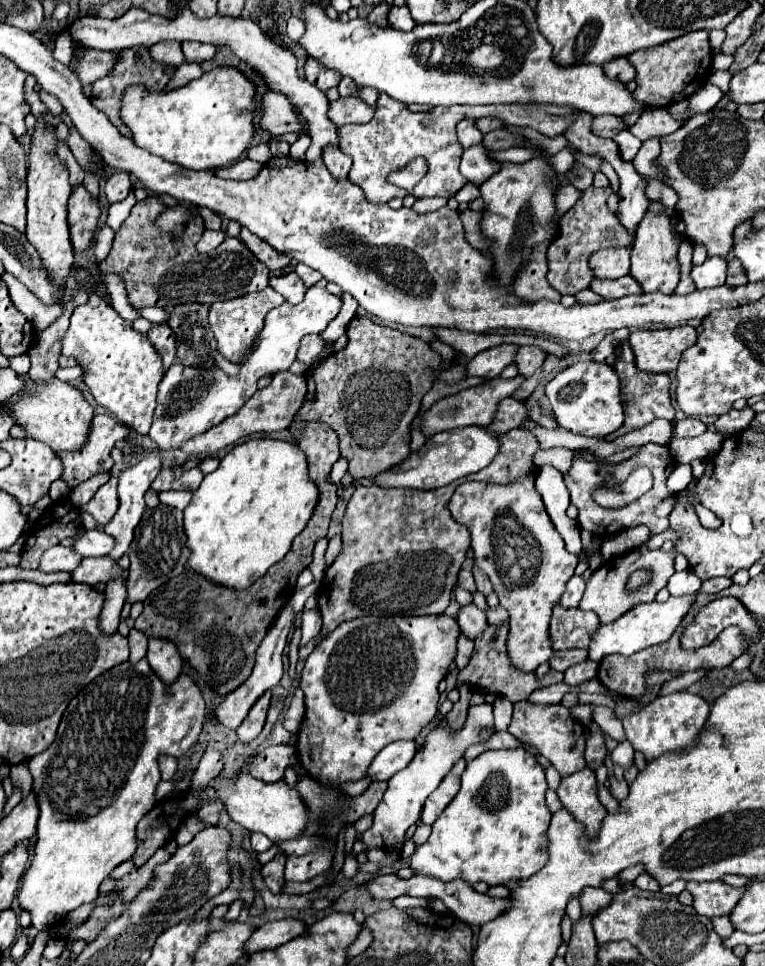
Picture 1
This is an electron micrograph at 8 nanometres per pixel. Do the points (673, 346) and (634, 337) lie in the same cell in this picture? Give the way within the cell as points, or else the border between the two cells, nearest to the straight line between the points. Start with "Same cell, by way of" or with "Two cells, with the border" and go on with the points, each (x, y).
Same cell, by way of (641, 346)

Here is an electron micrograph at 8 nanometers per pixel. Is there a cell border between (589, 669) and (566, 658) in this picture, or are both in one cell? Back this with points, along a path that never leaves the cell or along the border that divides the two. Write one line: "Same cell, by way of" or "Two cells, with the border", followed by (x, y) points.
Two cells, with the border (563, 674), (567, 668), (576, 666), (588, 659)

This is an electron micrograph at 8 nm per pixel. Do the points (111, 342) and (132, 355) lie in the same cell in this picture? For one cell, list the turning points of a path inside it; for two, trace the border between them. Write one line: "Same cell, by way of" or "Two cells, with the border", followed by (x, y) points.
Same cell, by way of (131, 354)

